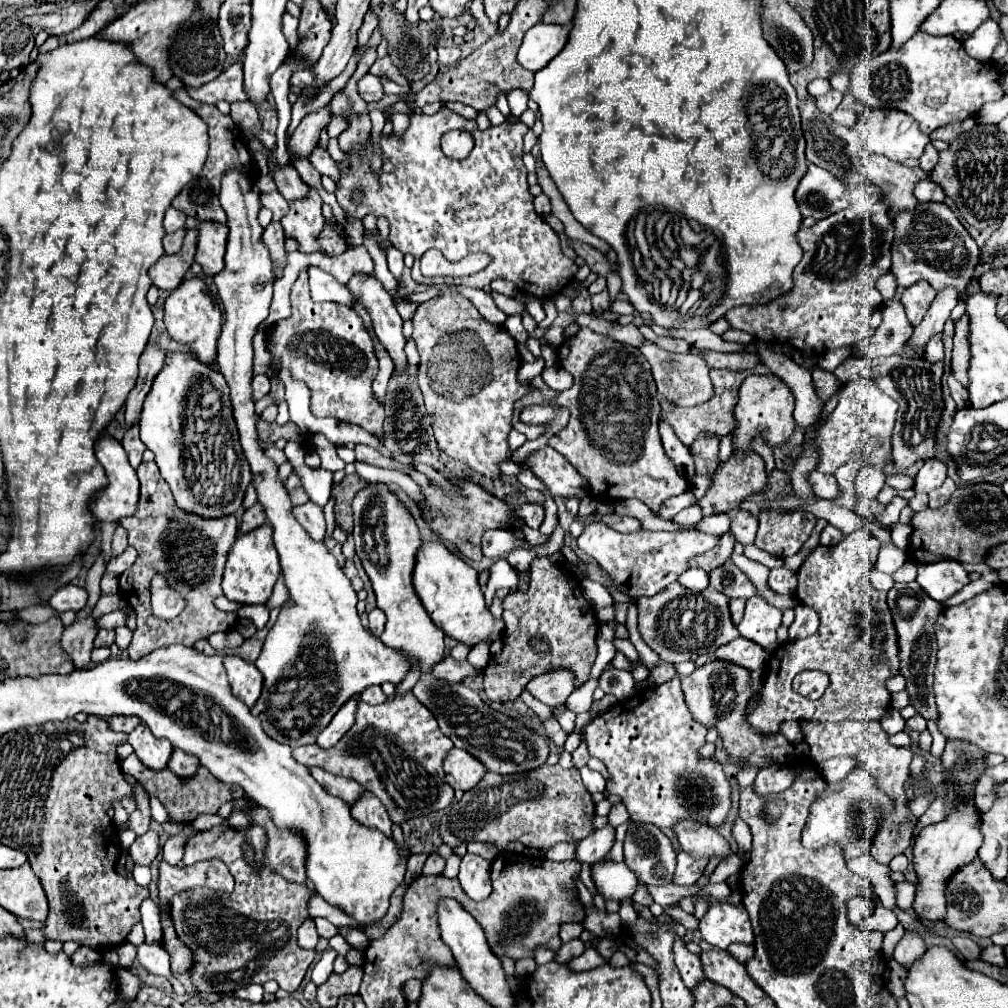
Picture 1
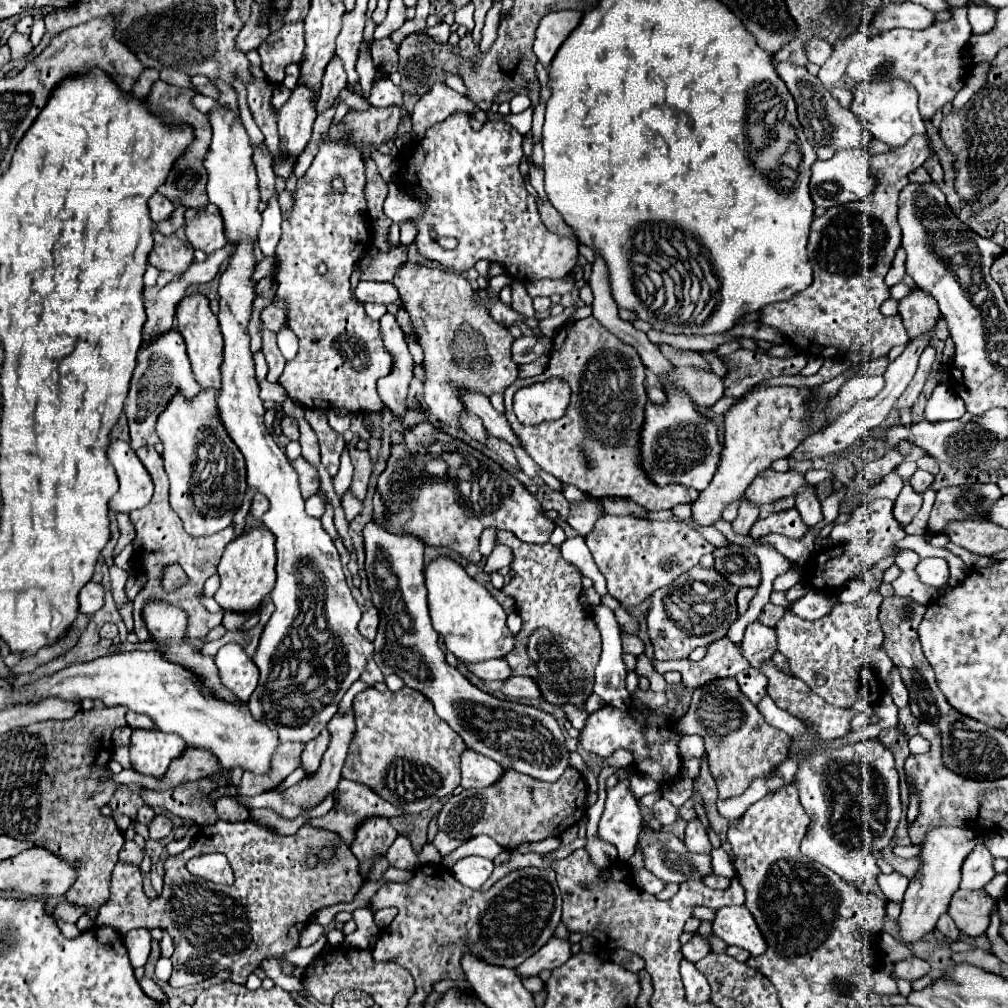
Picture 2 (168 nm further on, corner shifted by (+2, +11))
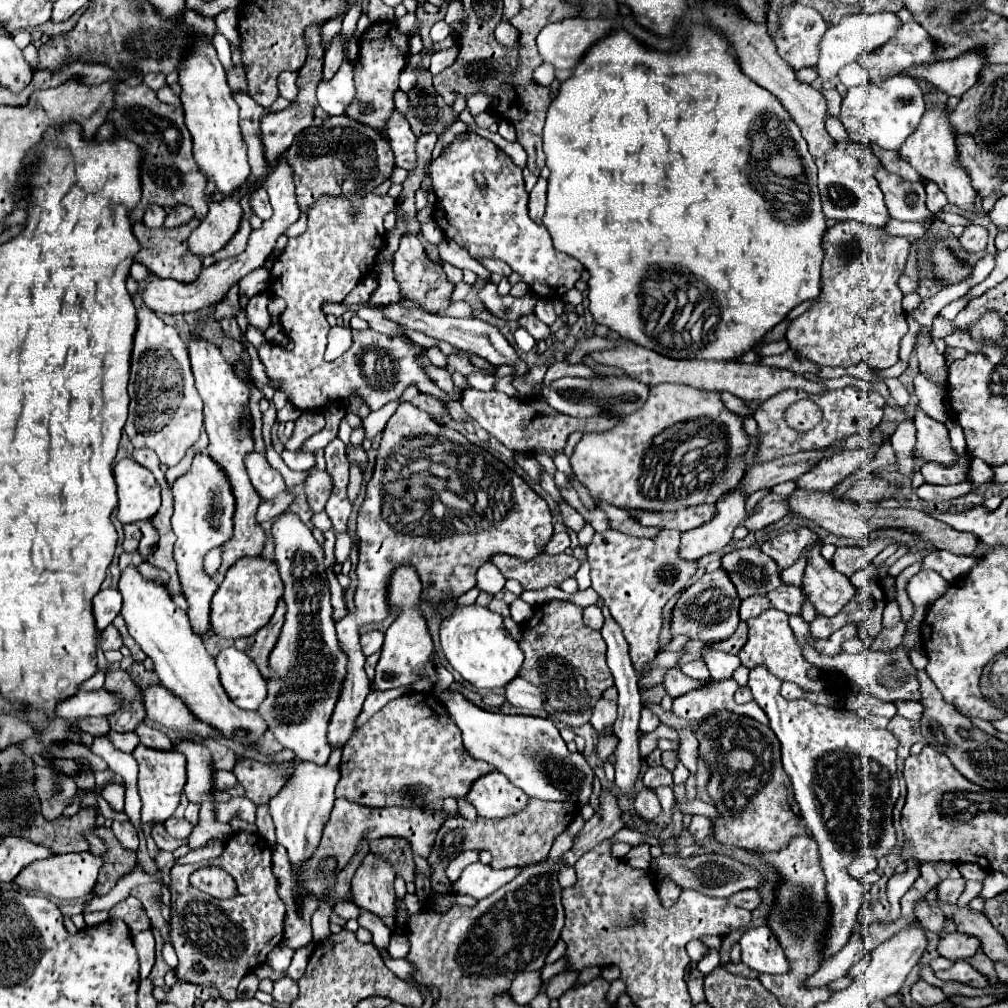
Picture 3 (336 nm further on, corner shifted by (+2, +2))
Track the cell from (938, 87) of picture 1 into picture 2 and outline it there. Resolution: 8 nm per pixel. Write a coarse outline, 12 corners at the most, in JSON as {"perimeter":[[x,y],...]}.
{"perimeter":[[966,8],[856,52],[854,84],[900,78],[932,120],[964,86]]}

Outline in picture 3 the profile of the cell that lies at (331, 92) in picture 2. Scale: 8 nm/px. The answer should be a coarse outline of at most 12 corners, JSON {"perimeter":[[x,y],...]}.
{"perimeter":[[334,37],[324,57],[324,77],[332,79],[342,65],[342,39]]}

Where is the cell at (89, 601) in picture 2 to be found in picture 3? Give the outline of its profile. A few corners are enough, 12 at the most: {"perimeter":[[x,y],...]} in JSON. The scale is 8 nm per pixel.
{"perimeter":[[102,589],[94,597],[94,619],[106,629],[122,609],[116,589]]}

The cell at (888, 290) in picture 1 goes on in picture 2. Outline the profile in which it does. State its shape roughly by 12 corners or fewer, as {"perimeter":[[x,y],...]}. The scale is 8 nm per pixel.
{"perimeter":[[898,248],[892,268],[886,274],[886,286],[902,282],[904,270],[904,254]]}

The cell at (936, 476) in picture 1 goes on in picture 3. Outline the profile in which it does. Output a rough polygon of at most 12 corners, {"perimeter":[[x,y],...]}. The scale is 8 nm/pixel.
{"perimeter":[[924,463],[920,473],[934,485],[956,485],[968,465]]}

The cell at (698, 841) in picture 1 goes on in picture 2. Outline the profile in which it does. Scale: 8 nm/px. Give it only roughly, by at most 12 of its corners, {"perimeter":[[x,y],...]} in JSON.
{"perimeter":[[666,798],[654,804],[660,824],[674,824],[680,810]]}

